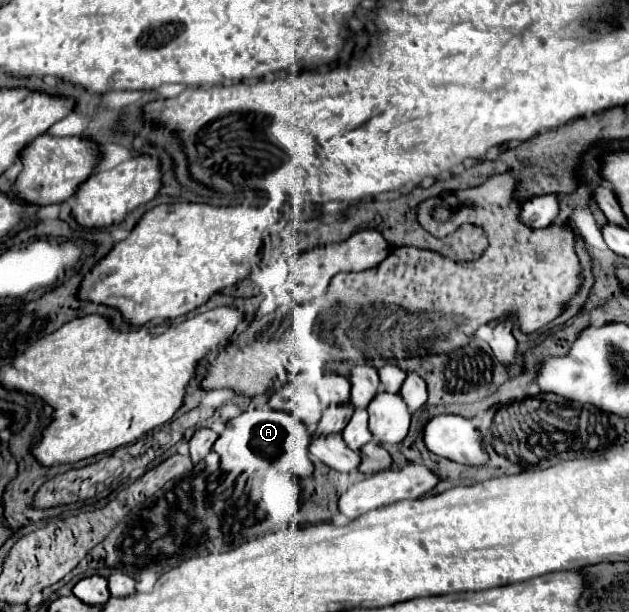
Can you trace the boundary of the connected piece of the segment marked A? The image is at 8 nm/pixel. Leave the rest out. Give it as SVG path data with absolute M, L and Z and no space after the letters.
M275 409L243 411L235 419L227 421L225 431L213 445L213 449L221 455L221 469L227 473L291 469L297 477L307 477L313 471L313 465L307 457L307 447L309 447L309 433L305 425L291 413Z

